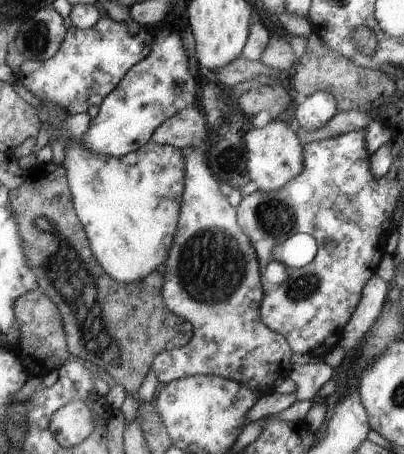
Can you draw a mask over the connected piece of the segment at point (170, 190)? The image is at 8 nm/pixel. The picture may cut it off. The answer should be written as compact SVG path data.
M149 141L137 151L123 157L102 156L71 142L65 148L63 167L70 182L70 194L90 240L92 251L103 269L121 283L135 283L147 277L158 265L166 262L177 233L181 214L182 194L185 193L186 160L179 148L160 146Z

